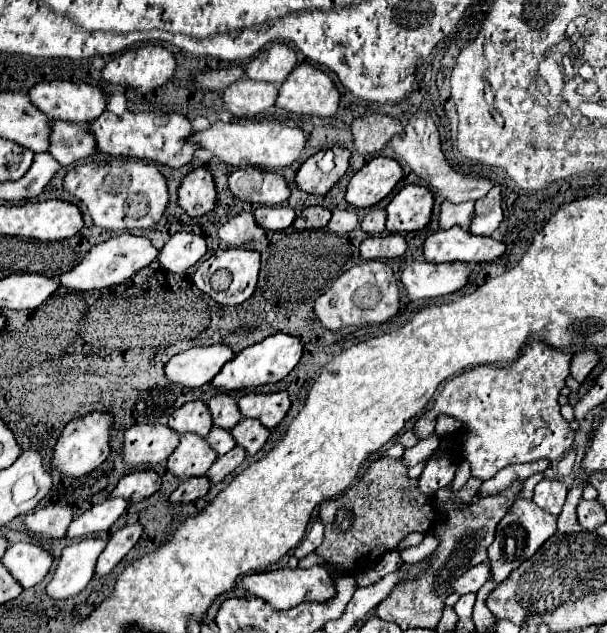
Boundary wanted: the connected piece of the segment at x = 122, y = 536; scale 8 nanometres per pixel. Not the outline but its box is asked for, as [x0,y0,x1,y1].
[95,523,143,575]

